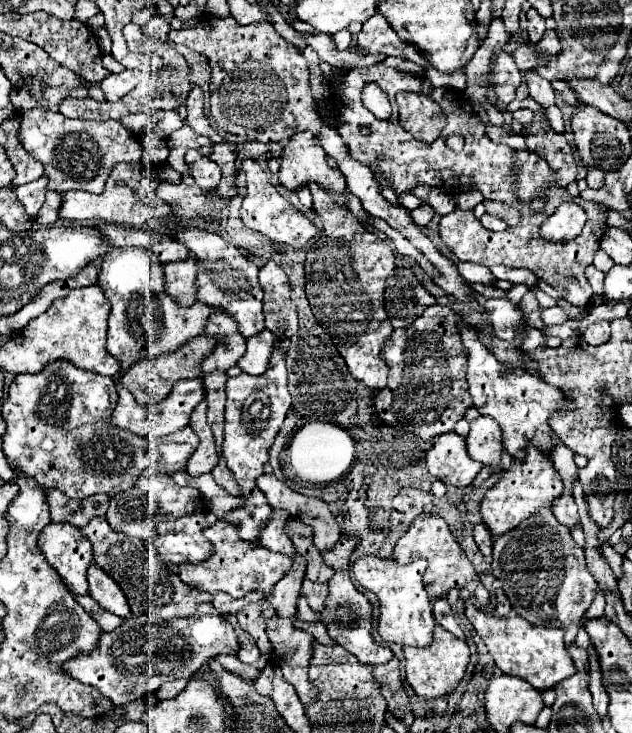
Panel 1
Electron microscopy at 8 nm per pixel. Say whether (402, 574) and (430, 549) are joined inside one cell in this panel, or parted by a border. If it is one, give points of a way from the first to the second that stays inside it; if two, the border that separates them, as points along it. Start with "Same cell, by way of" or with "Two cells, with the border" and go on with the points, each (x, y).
Two cells, with the border (392, 558), (401, 565), (409, 564), (418, 558), (428, 560), (428, 568), (426, 568), (426, 572), (423, 575), (423, 585), (433, 603), (435, 618)

